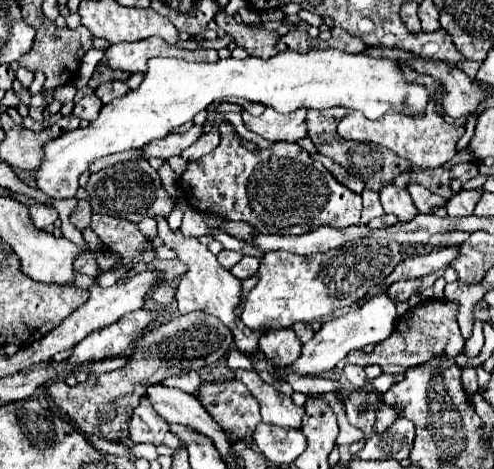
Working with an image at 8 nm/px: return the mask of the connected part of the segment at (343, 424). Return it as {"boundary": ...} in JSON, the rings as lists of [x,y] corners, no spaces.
{"boundary":[[[333,392],[320,394],[324,401],[327,401],[337,417],[339,434],[336,439],[338,445],[351,445],[364,438],[364,433],[353,427],[347,420],[344,404],[339,403]]]}

